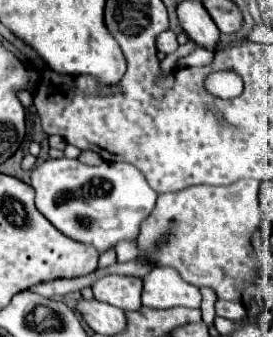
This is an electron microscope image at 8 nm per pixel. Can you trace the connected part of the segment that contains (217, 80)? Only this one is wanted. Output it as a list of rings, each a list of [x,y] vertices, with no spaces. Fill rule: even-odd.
[[[215,71],[205,79],[205,91],[219,99],[233,99],[243,91],[243,81],[235,71]]]

